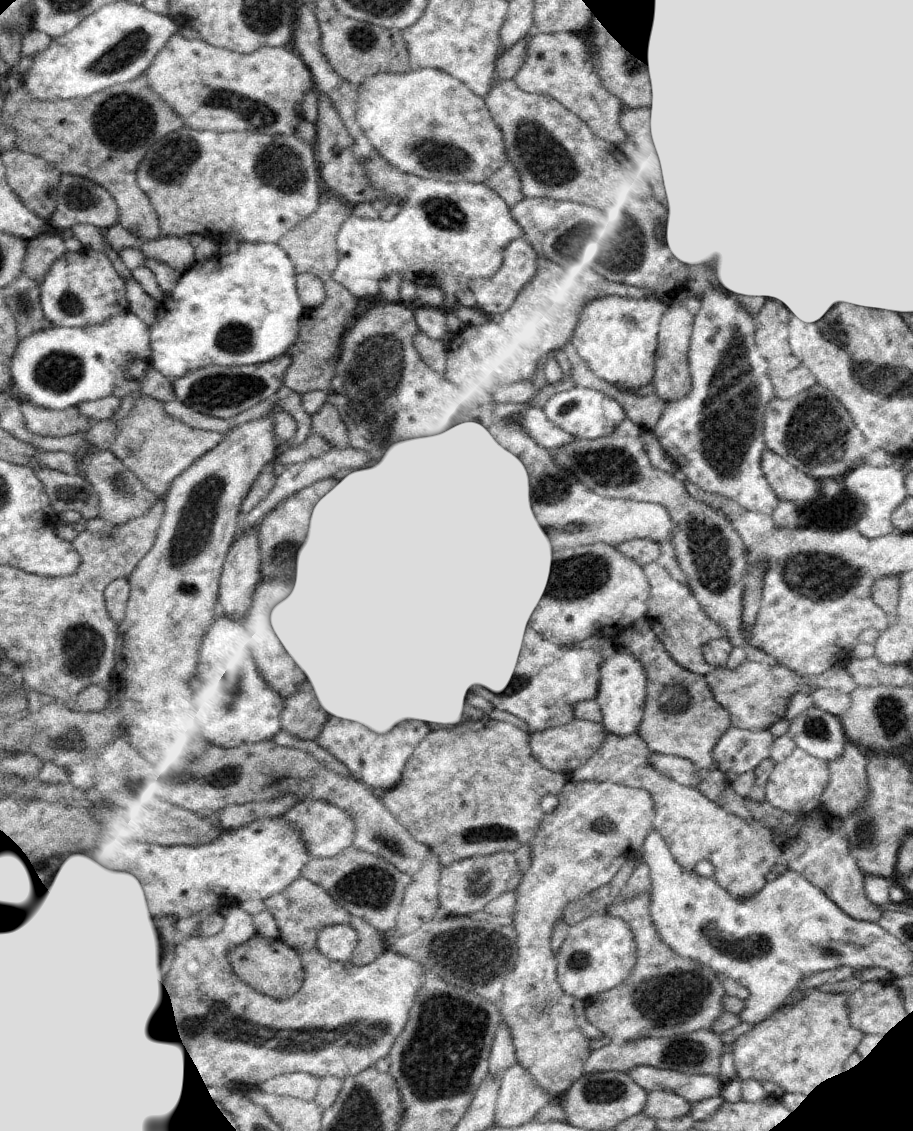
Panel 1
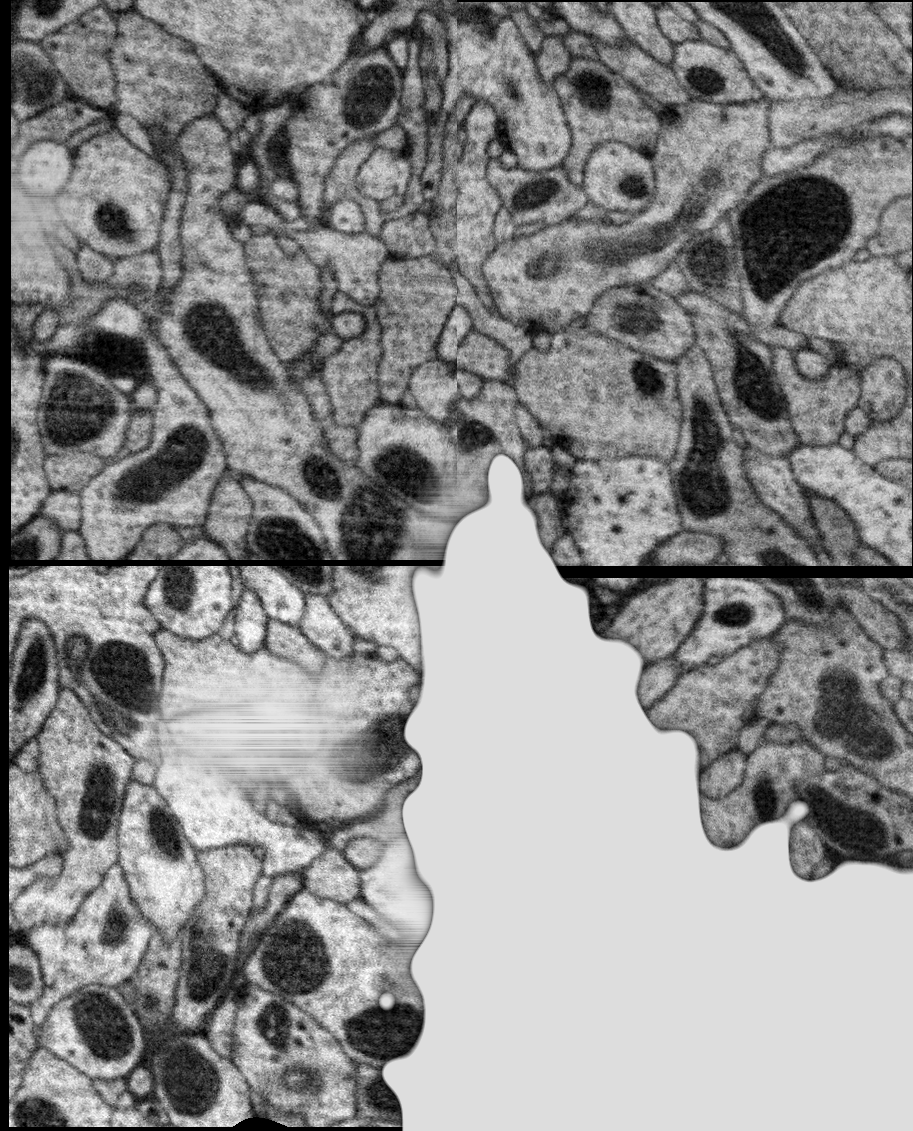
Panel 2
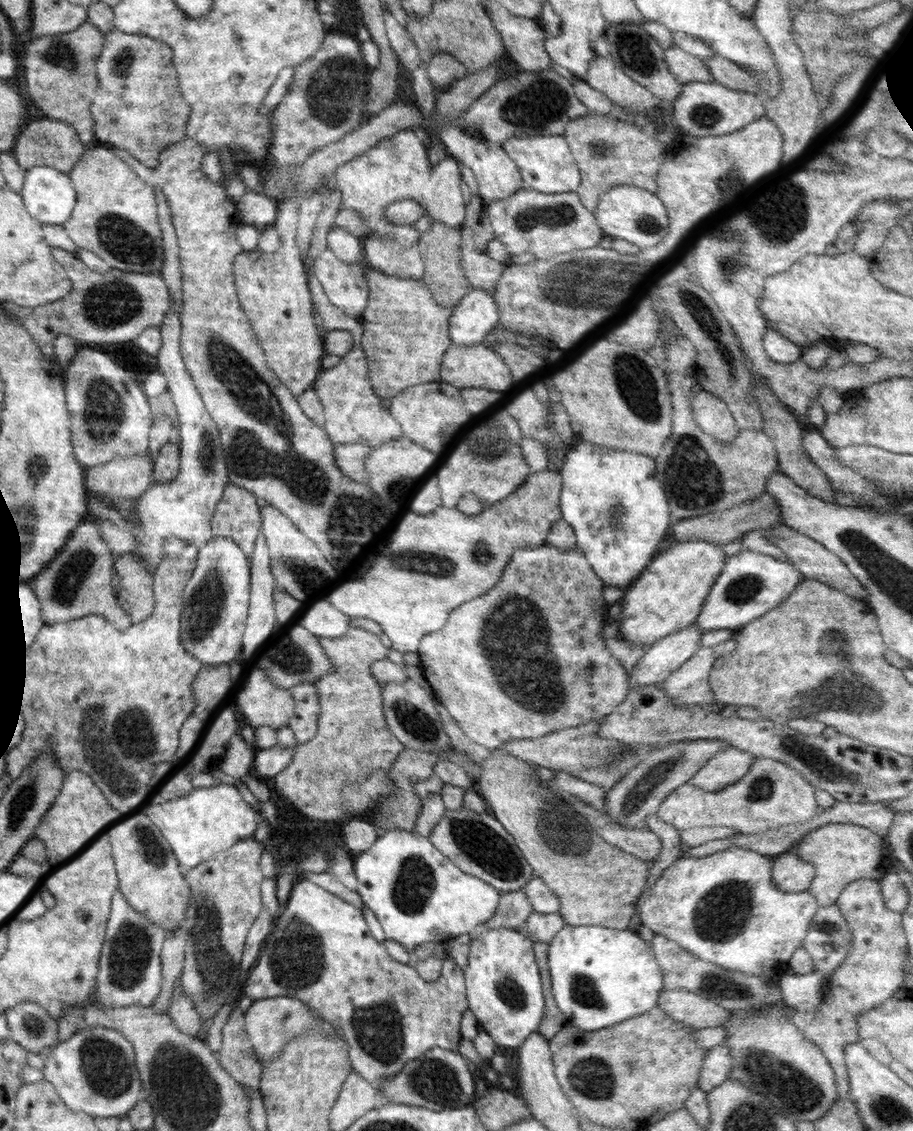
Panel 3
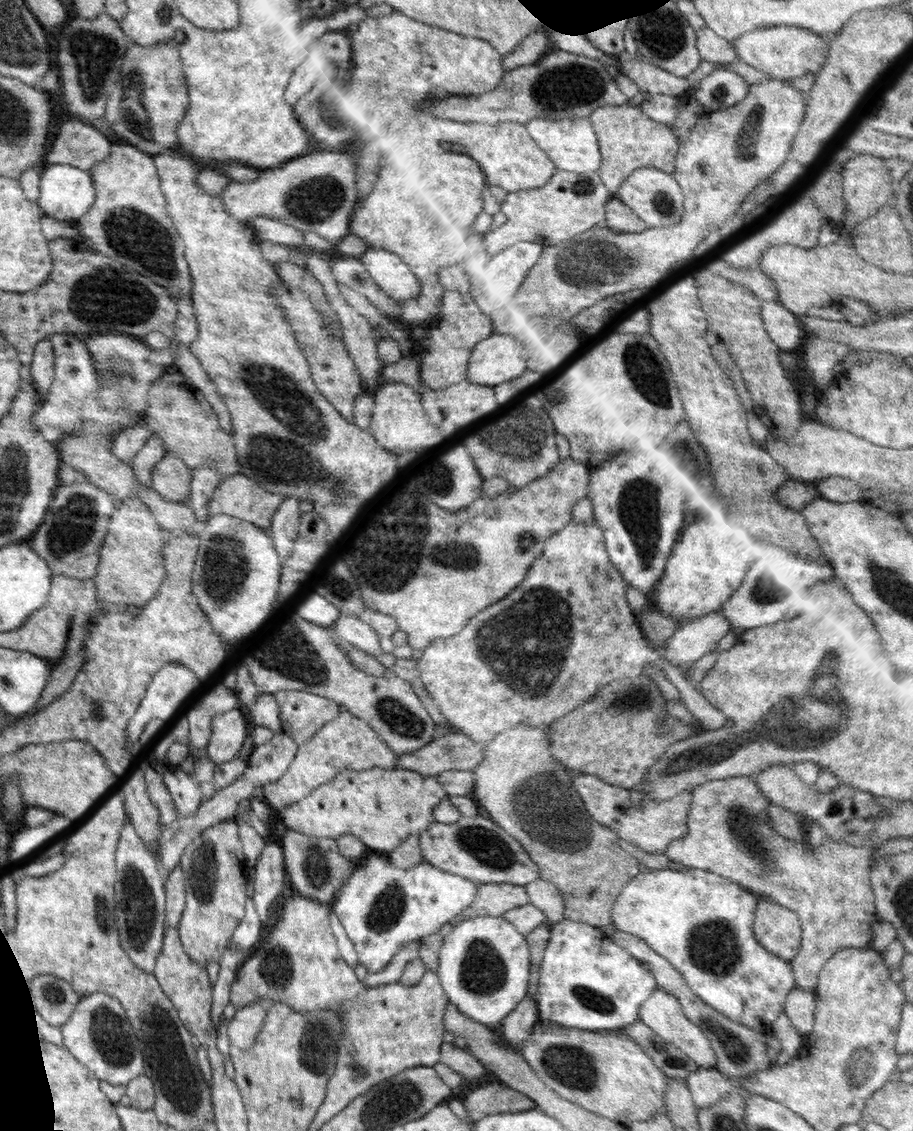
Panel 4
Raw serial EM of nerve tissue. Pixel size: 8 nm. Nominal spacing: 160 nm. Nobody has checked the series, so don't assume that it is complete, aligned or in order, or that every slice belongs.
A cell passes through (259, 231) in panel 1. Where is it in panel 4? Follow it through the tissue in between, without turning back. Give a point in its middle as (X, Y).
(385, 1031)

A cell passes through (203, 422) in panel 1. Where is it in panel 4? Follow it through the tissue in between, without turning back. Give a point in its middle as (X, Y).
(543, 896)

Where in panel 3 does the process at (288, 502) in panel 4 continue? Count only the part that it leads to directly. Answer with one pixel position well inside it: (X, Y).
(261, 621)

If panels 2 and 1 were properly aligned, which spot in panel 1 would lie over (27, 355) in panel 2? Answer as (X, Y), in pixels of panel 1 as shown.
(908, 442)

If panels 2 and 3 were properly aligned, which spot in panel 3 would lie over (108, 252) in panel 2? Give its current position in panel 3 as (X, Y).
(121, 264)

